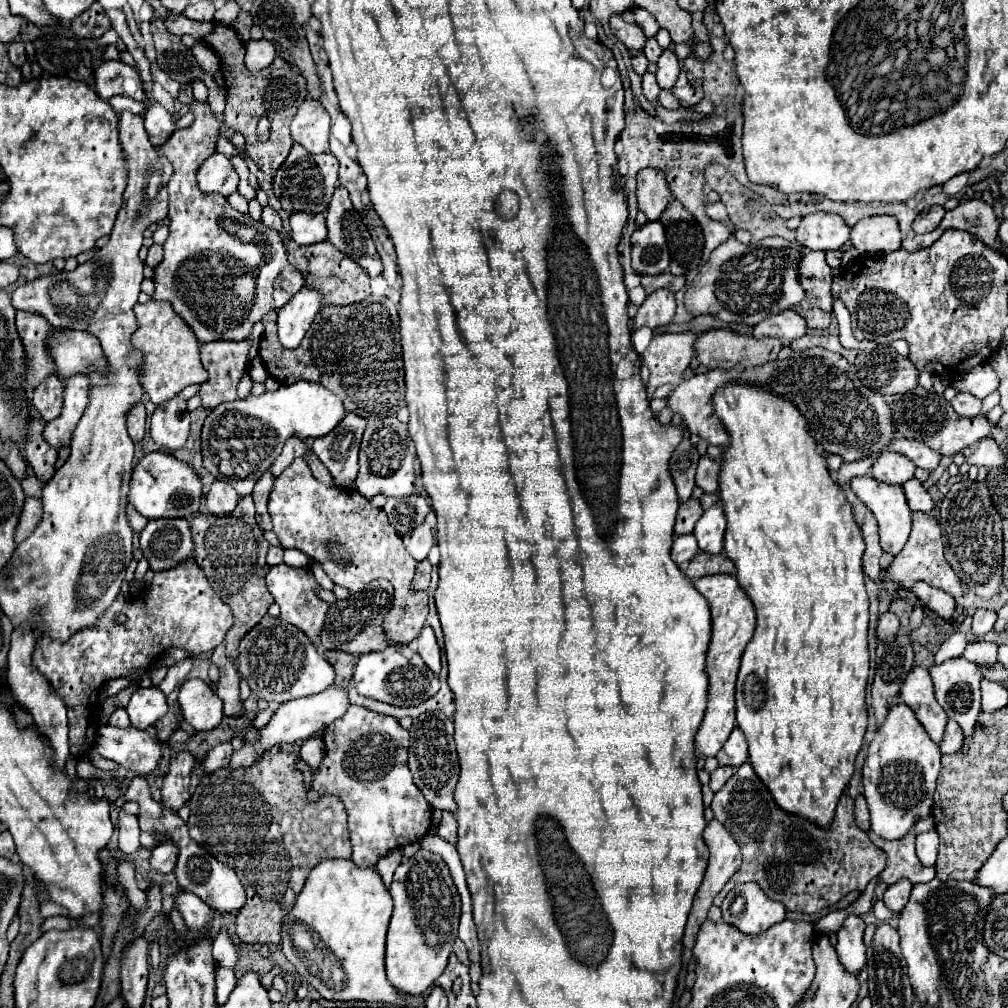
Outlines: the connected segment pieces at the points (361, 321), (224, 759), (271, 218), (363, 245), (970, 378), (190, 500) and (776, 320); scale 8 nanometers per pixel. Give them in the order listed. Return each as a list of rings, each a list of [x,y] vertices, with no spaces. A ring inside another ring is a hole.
[[[371,294],[351,306],[323,306],[301,346],[295,350],[287,350],[278,342],[276,310],[267,312],[261,321],[265,331],[259,356],[269,376],[277,382],[293,384],[296,381],[290,379],[296,374],[300,379],[323,384],[327,390],[341,390],[341,402],[361,404],[361,418],[391,416],[405,406],[399,312],[389,298]],[[343,374],[353,374],[353,380]]]
[[[229,742],[217,744],[215,748],[211,748],[211,750],[205,754],[205,758],[201,758],[201,766],[203,766],[205,772],[213,772],[213,770],[223,768],[225,764],[229,764],[231,754],[233,754],[233,750],[231,750],[231,744],[229,744]]]
[[[263,206],[263,224],[267,224],[271,230],[275,230],[277,234],[281,234],[283,236],[283,244],[285,244],[285,248],[289,248],[289,244],[291,244],[291,236],[289,236],[289,232],[283,228],[283,222],[281,222],[281,218],[279,218],[279,214],[271,208],[271,206]]]
[[[343,186],[335,190],[331,204],[327,206],[327,230],[329,230],[327,240],[337,250],[355,260],[361,268],[365,268],[365,272],[371,278],[383,272],[371,234],[363,224],[359,212],[353,208],[349,192]]]
[[[985,364],[983,366],[975,366],[969,372],[959,374],[951,382],[951,386],[957,392],[969,392],[975,398],[985,398],[987,394],[991,394],[993,390],[997,390],[997,384],[999,384],[999,378],[997,378],[995,370],[989,364],[987,366]]]
[[[149,452],[141,458],[141,462],[131,472],[127,500],[129,500],[129,504],[133,504],[133,508],[141,516],[155,520],[155,518],[179,518],[179,516],[191,518],[191,516],[195,516],[199,512],[201,496],[203,496],[201,480],[189,464],[177,460],[169,452]]]
[[[795,310],[783,312],[779,316],[771,316],[757,324],[753,330],[755,338],[779,338],[783,344],[791,344],[793,340],[807,334],[807,322]]]

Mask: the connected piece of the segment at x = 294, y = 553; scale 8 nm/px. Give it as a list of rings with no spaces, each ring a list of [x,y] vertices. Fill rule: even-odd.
[[[287,550],[283,562],[291,564],[291,566],[309,566],[311,564],[311,560],[307,558],[307,554],[303,554],[299,550]]]

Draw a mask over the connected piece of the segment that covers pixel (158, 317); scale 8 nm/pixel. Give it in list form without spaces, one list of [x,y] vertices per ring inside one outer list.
[[[149,300],[147,304],[135,306],[137,316],[137,330],[131,336],[131,346],[143,354],[143,366],[139,372],[139,382],[147,398],[153,404],[161,404],[177,396],[189,384],[201,384],[207,378],[207,372],[199,360],[199,342],[195,334],[175,316],[171,304]]]

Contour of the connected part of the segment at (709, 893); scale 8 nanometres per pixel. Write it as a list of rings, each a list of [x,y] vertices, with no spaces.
[[[711,820],[711,822],[707,824],[703,838],[705,838],[705,844],[707,844],[707,848],[709,848],[709,860],[707,860],[707,868],[705,868],[703,882],[701,882],[697,894],[695,894],[693,908],[691,908],[691,912],[689,912],[689,920],[687,920],[687,926],[685,926],[685,934],[683,934],[683,940],[681,940],[685,948],[693,948],[695,938],[697,938],[697,932],[699,932],[699,926],[707,920],[707,912],[709,912],[709,908],[711,908],[711,904],[713,904],[715,894],[727,884],[727,880],[729,880],[729,878],[739,870],[739,866],[741,866],[741,850],[739,850],[739,846],[737,846],[737,842],[729,836],[729,832],[727,832],[717,820]]]

